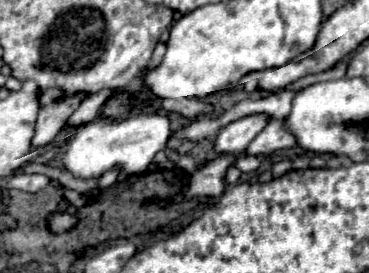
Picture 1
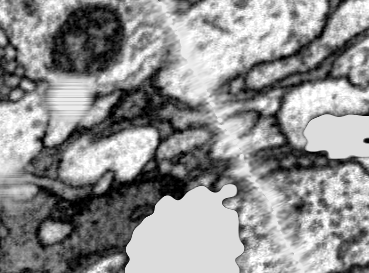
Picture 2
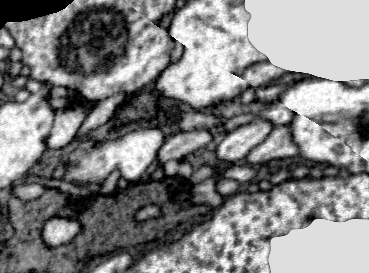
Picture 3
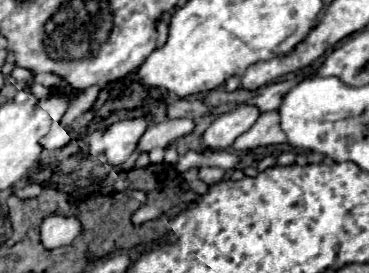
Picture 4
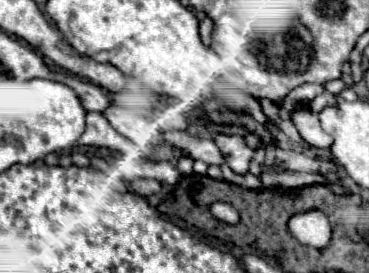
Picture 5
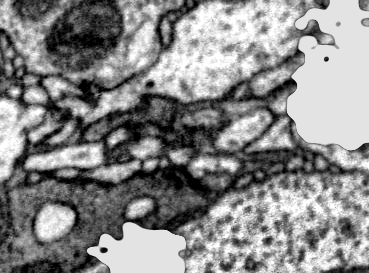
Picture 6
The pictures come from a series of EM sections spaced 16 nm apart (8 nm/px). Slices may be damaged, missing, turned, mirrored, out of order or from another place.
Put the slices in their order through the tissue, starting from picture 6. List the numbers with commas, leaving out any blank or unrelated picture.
6, 5, 4, 3, 2, 1

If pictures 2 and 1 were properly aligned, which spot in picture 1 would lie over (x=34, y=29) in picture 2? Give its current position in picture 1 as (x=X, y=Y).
(x=21, y=28)

